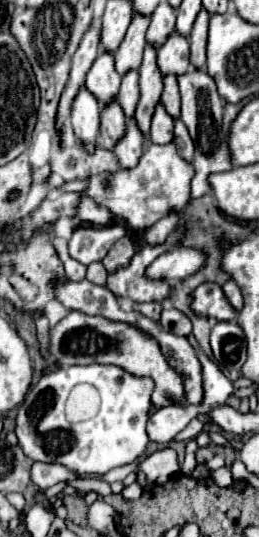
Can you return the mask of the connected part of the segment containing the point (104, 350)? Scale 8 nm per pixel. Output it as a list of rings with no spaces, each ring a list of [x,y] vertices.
[[[71,310],[61,322],[57,322],[51,328],[49,340],[51,340],[51,352],[61,366],[71,366],[71,364],[119,366],[133,376],[147,376],[153,380],[155,384],[153,394],[151,394],[153,408],[163,408],[171,404],[179,404],[179,406],[187,404],[183,376],[167,362],[157,340],[145,334],[143,330],[139,330],[137,326],[129,326],[125,322],[113,322],[101,316],[87,316],[87,314]]]

